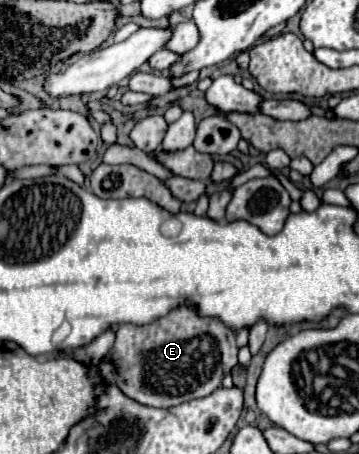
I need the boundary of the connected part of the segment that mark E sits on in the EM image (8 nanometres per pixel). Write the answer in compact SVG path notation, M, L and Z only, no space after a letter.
M178 307L152 325L142 325L142 327L120 325L116 329L116 343L110 353L110 359L114 365L110 381L118 385L124 395L128 395L130 399L142 405L172 407L190 399L206 397L212 391L216 391L222 385L224 373L238 363L236 355L238 355L236 337L228 327L224 327L218 319L200 317L190 307Z

